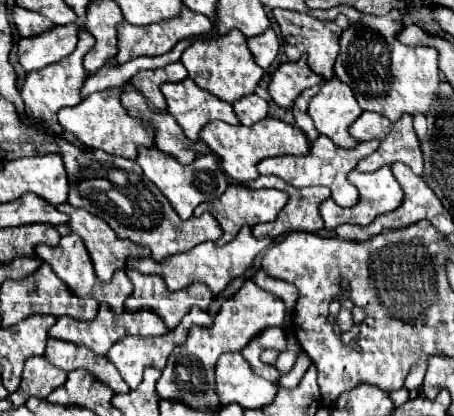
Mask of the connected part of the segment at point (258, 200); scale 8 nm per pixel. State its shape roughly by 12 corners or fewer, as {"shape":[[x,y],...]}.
{"shape":[[233,183],[219,199],[201,203],[235,239],[243,225],[273,221],[289,195]]}

